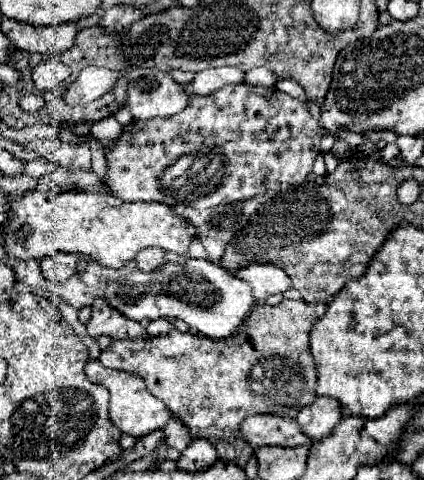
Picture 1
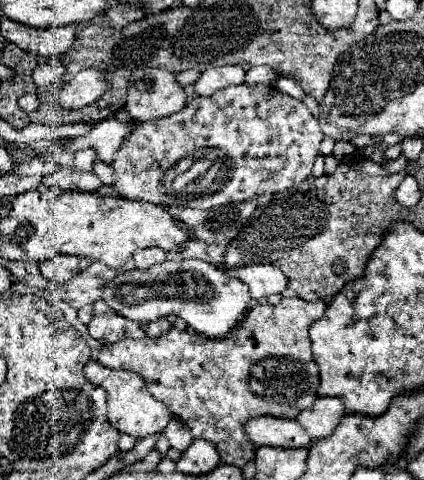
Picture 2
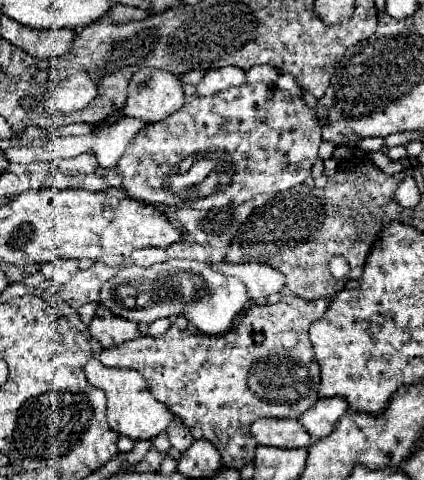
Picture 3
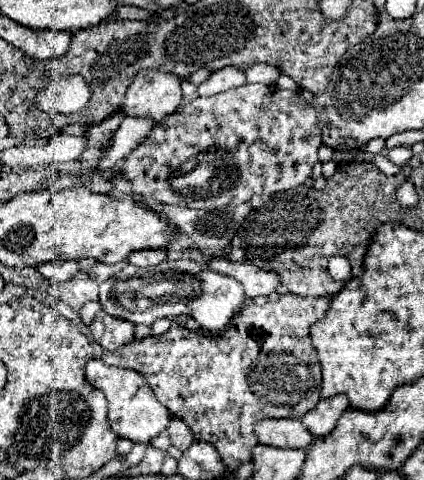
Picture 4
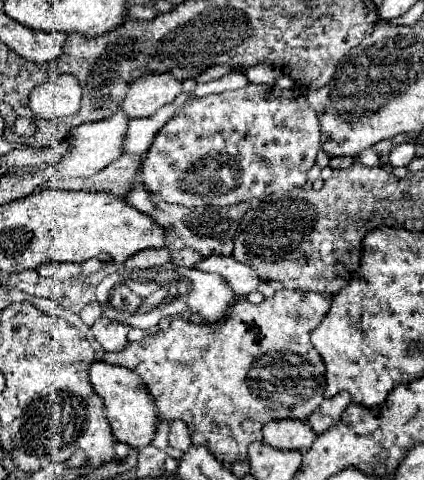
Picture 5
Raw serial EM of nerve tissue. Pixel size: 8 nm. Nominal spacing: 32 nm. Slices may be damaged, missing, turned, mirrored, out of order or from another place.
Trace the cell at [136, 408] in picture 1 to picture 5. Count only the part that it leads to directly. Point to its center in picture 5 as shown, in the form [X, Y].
[133, 417]

